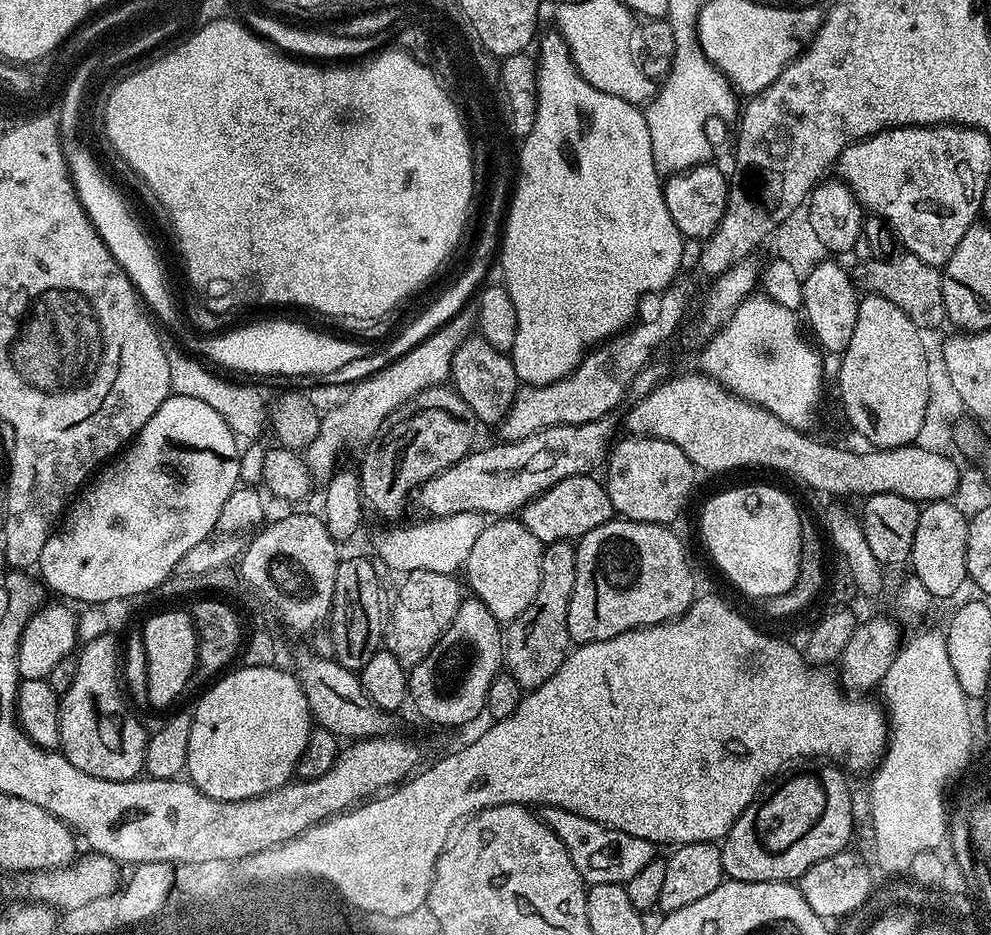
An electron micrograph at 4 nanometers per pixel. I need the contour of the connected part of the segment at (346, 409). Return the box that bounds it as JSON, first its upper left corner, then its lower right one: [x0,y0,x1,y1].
[306,314,474,477]

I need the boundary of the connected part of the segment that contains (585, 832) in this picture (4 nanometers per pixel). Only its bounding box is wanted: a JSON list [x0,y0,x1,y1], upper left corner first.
[542,807,658,885]

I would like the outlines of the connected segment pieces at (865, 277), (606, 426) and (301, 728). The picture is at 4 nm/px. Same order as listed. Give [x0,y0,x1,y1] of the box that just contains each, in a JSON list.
[[854,254,946,330],[417,414,618,518],[186,666,310,800]]

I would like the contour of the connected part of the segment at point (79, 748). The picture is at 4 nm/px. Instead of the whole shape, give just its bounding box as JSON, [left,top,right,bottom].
[60,635,150,780]

